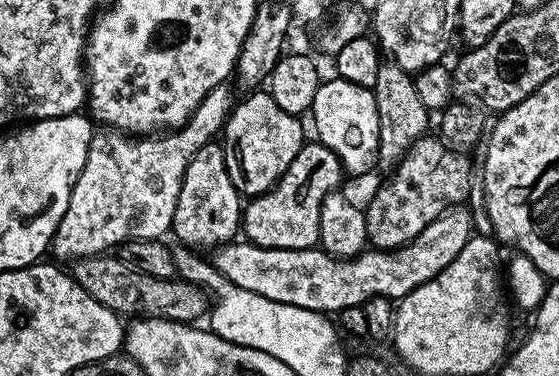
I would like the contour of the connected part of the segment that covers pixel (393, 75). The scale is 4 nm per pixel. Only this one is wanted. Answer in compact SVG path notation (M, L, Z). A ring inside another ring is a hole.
M381 62L374 90L378 105L378 167L384 173L391 173L396 170L401 157L417 141L425 138L427 131L424 130L428 127L430 113L418 98L415 78L409 72L403 71L397 63Z

